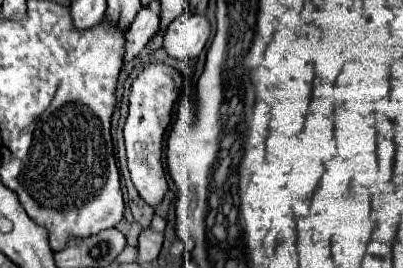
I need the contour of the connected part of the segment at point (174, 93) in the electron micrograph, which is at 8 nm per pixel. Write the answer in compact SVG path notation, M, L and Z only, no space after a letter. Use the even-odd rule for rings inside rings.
M150 64L146 66L132 84L130 90L130 112L124 124L124 142L128 154L128 170L130 178L140 194L140 198L148 206L156 206L162 202L168 192L168 182L162 168L162 138L166 126L170 124L170 114L182 94L182 76L176 68L166 64Z

